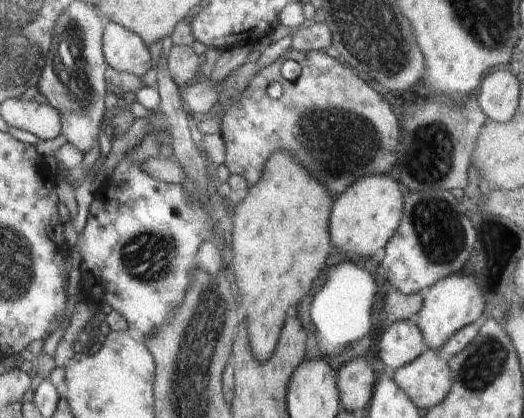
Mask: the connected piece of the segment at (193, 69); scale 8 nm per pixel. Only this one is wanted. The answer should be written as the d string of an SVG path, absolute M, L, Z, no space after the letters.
M173 45L169 52L168 62L169 74L179 88L191 82L201 72L201 60L193 51L193 47Z

